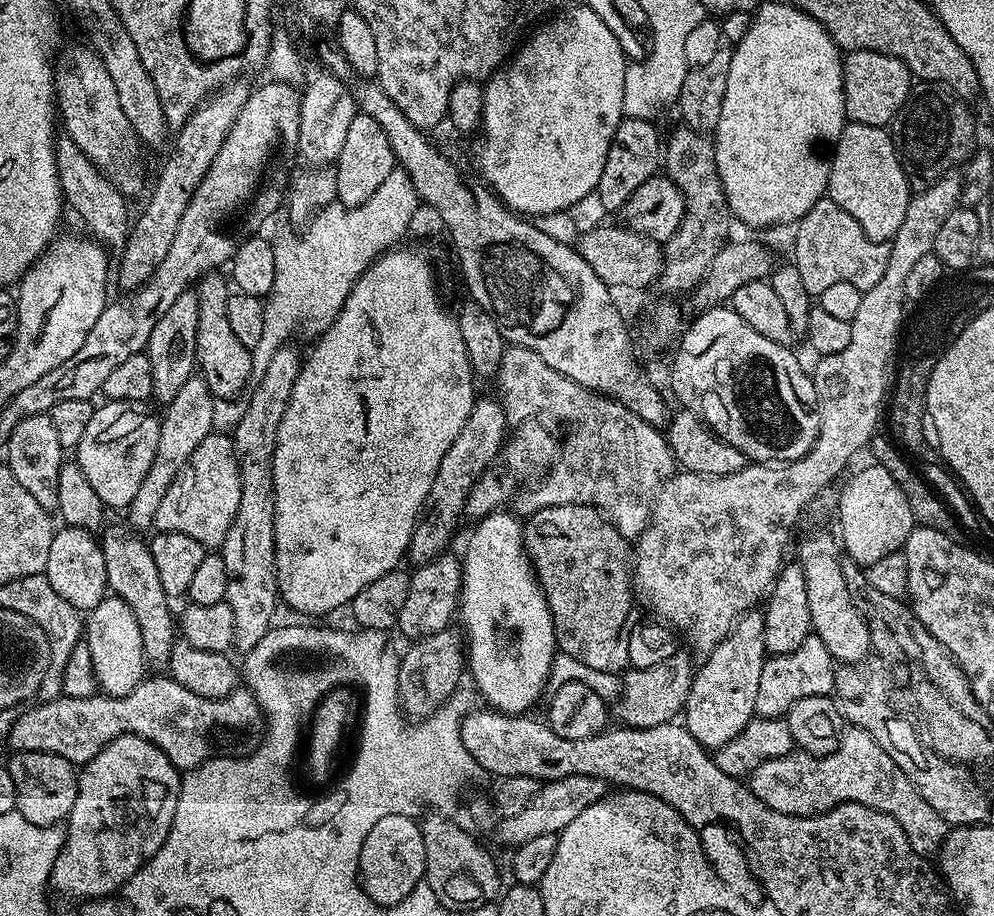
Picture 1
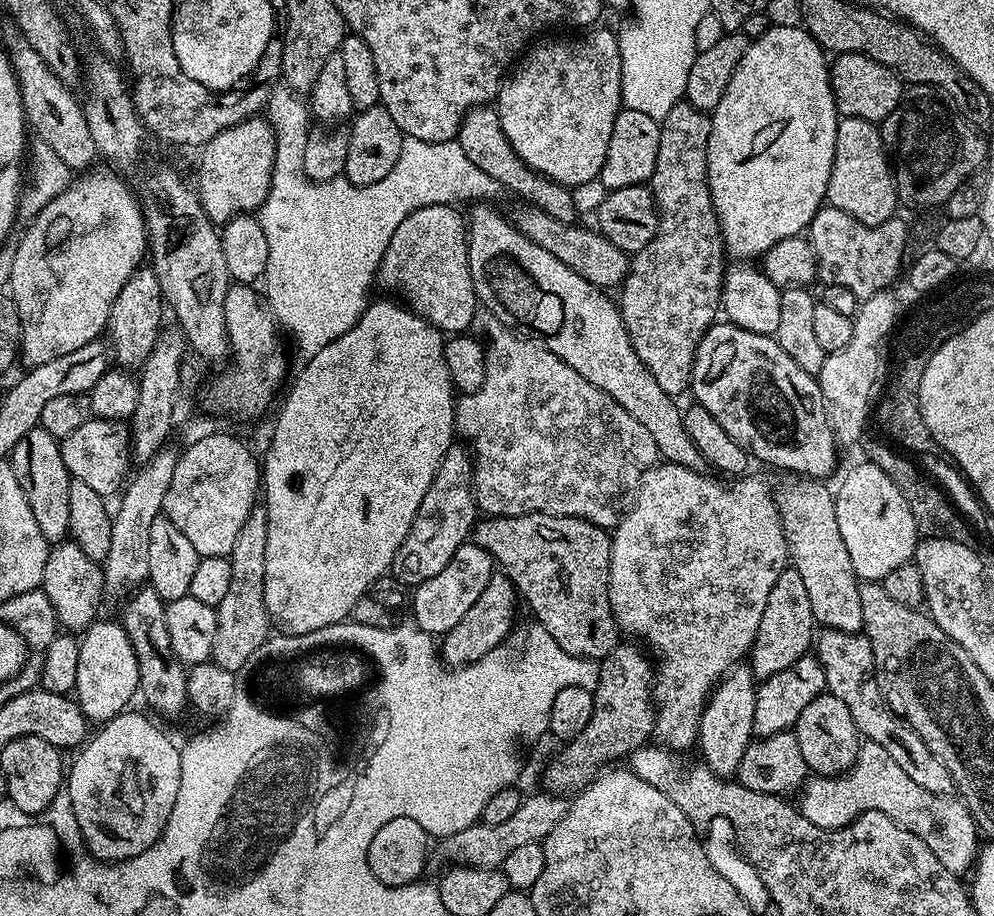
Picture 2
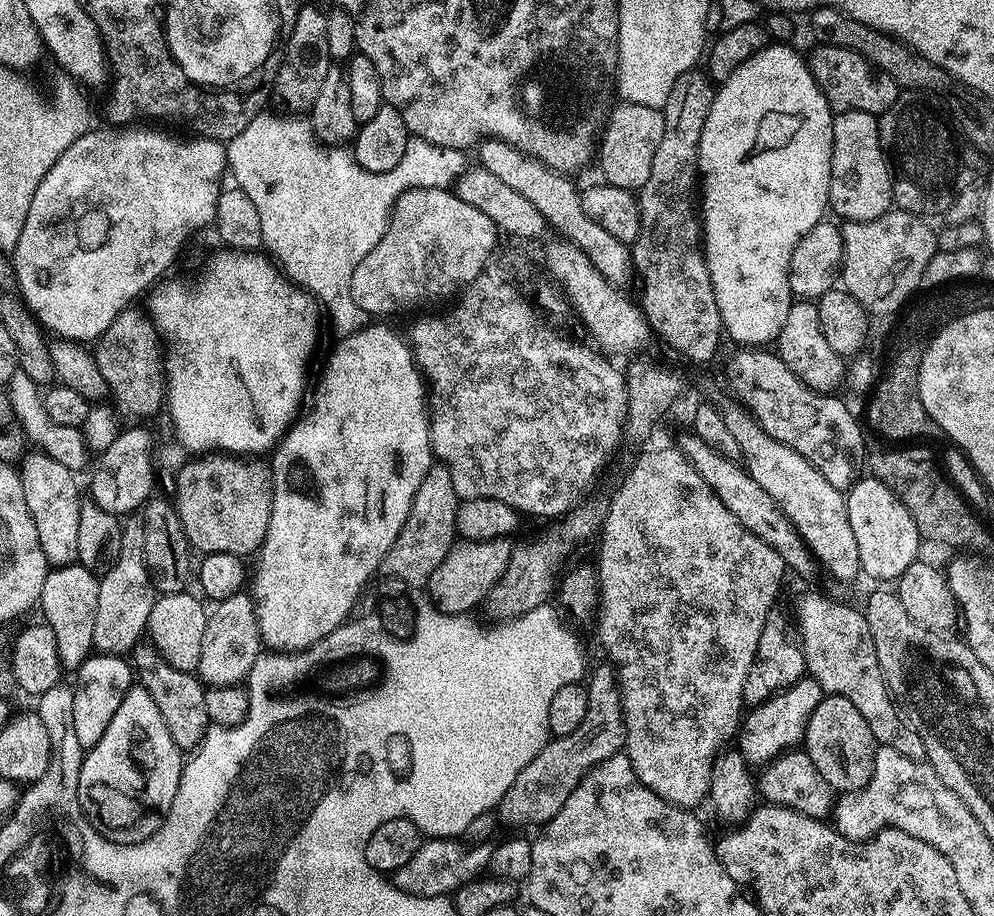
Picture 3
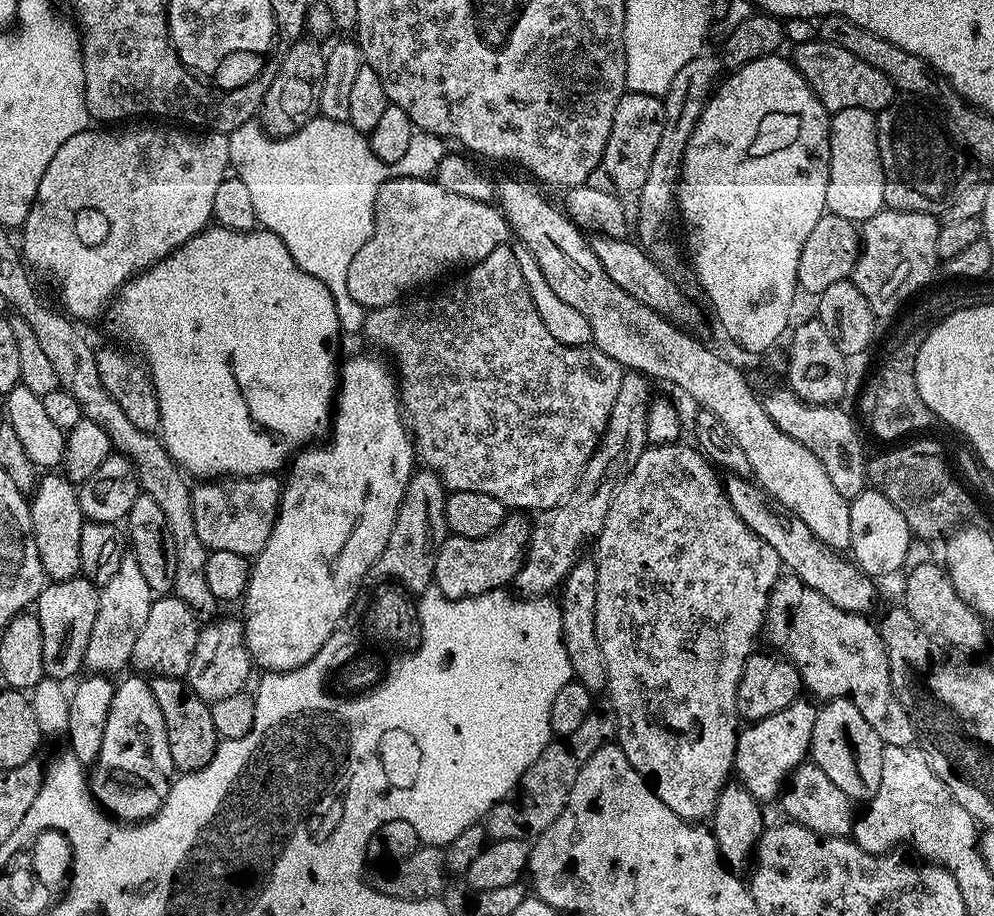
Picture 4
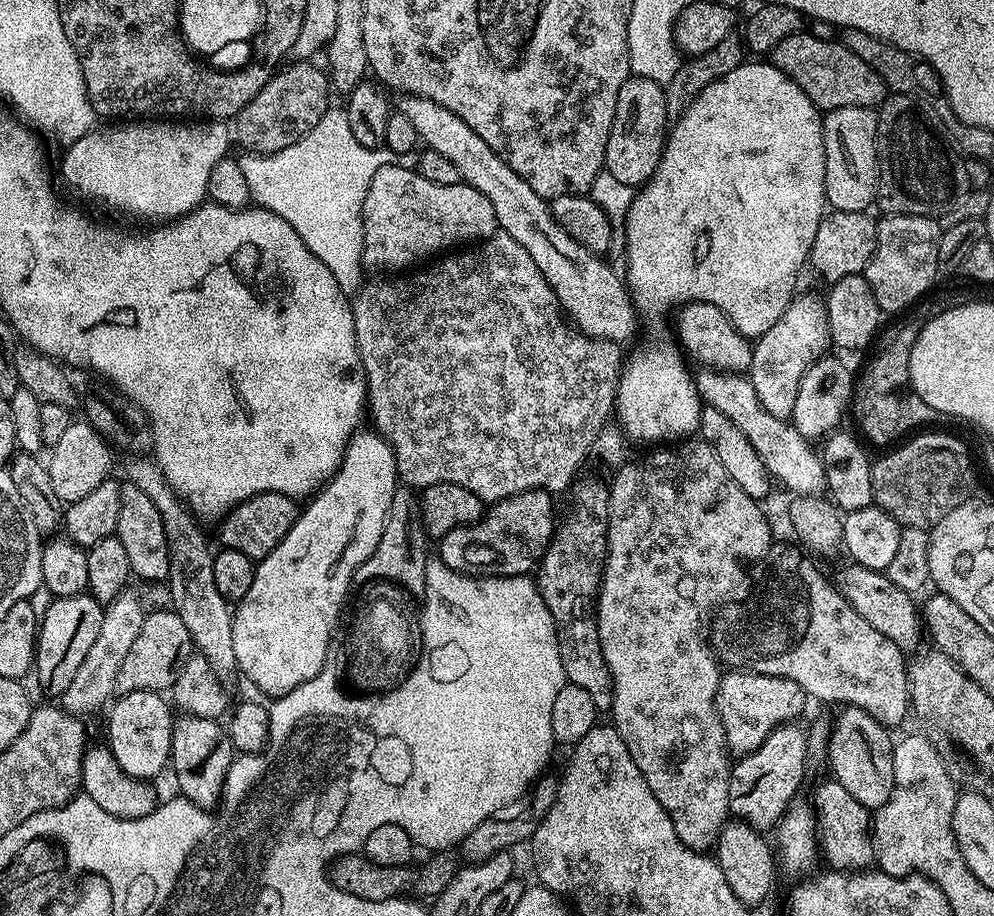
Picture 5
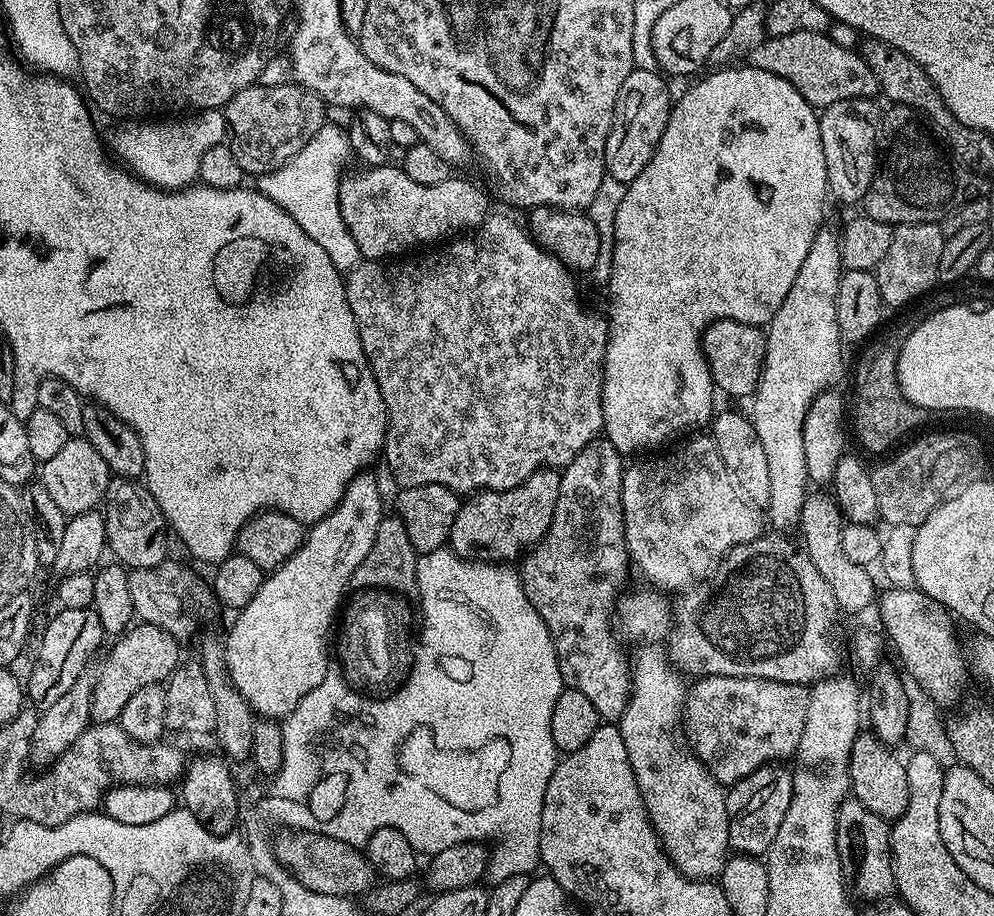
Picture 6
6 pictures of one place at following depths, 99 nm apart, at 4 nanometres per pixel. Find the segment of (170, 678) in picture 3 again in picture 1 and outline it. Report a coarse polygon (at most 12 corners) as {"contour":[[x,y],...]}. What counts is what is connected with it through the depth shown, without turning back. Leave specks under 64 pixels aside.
{"contour":[[121,522],[105,527],[111,595],[134,612],[144,662],[164,670],[174,612],[148,544]]}

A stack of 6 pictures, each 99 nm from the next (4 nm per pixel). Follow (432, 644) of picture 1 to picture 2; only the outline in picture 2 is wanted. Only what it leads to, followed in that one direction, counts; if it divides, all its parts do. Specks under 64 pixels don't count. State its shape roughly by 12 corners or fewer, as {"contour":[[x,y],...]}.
{"contour":[[493,575],[438,648],[453,669],[509,639],[517,585]]}

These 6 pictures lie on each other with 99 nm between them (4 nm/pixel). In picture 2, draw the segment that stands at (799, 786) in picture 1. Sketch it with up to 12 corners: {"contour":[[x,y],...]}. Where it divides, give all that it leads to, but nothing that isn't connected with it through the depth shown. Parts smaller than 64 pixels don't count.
{"contour":[[864,740],[841,776],[799,793],[814,826],[886,814],[946,866],[976,863],[978,829],[963,800],[914,782]]}

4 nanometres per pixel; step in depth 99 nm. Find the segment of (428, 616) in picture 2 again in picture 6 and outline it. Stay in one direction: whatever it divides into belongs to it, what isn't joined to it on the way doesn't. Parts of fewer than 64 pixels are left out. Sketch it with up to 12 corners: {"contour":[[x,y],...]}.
{"contour":[[560,472],[469,495],[448,544],[519,561],[550,530]]}

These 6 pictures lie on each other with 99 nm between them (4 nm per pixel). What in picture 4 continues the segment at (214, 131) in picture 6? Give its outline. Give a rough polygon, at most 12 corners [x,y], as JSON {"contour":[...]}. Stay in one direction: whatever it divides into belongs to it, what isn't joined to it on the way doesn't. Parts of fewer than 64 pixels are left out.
{"contour":[[85,130],[25,265],[73,321],[209,227],[223,132]]}

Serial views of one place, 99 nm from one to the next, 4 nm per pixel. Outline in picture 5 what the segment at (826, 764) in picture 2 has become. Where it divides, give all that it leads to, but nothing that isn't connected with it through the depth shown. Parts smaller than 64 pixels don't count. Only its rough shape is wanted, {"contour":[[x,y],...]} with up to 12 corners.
{"contour":[[844,706],[830,724],[831,775],[862,806],[894,786],[889,729]]}

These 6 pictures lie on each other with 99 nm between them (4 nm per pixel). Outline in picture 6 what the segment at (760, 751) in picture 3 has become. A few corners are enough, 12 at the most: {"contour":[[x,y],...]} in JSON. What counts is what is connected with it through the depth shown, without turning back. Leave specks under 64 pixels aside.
{"contour":[[763,764],[726,792],[728,843],[763,857],[790,810],[792,768]]}

